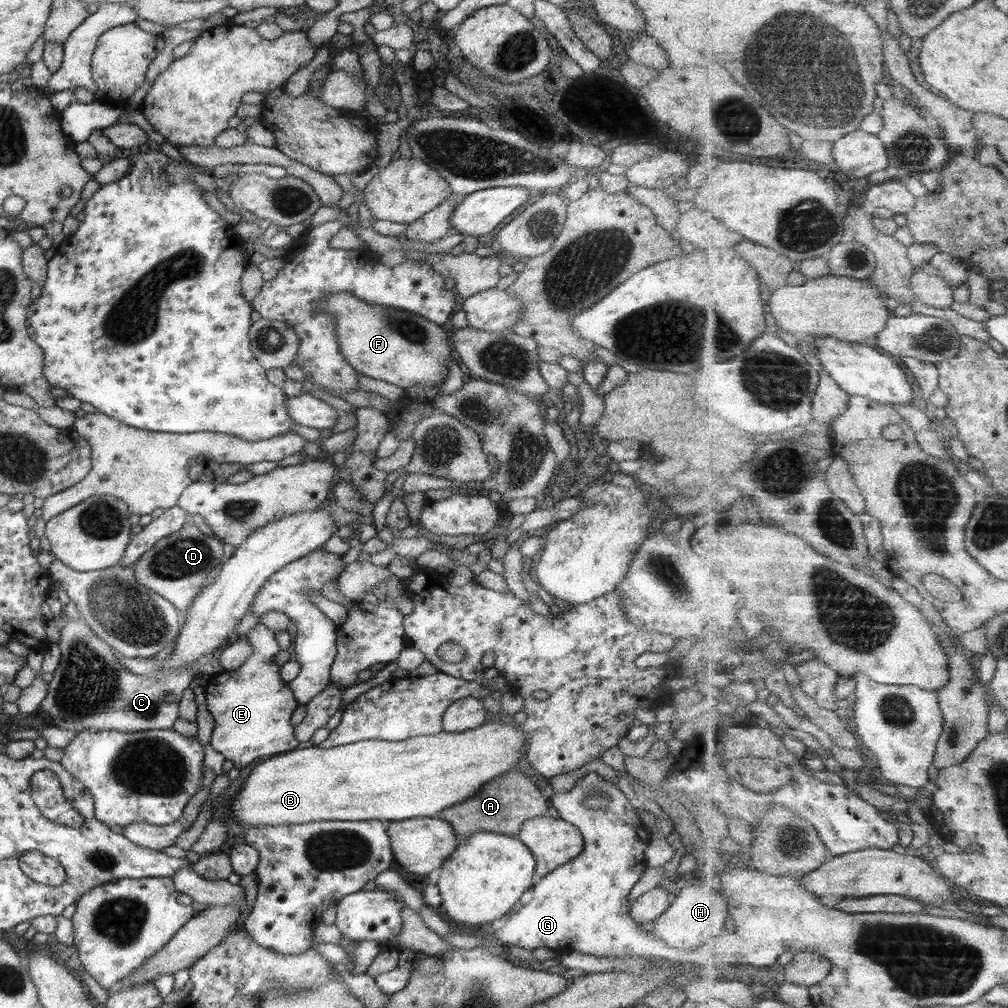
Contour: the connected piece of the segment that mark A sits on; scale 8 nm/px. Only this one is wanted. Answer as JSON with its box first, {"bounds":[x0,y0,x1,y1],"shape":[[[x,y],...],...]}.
{"bounds":[436,767,548,841],"shape":[[[511,767],[483,783],[468,799],[444,808],[436,817],[445,820],[460,841],[477,832],[517,837],[524,820],[548,815],[547,811],[547,804],[535,783],[524,773]]]}

